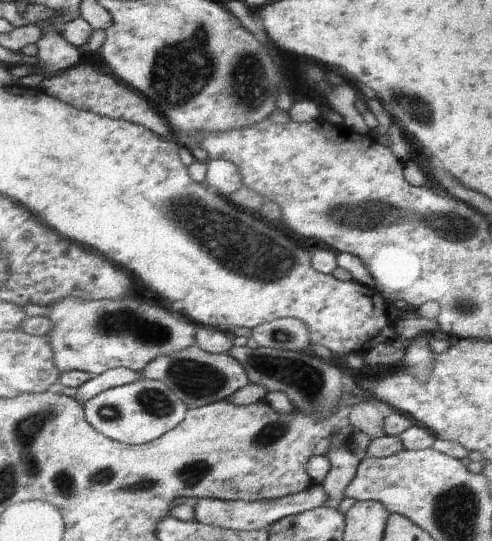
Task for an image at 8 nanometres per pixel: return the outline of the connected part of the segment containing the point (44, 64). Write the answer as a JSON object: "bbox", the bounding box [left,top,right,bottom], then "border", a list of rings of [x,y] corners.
{"bbox":[20,19,83,88],"border":[[[50,19],[47,21],[42,22],[44,35],[36,43],[38,63],[32,65],[36,68],[36,72],[21,79],[20,85],[24,87],[38,88],[39,83],[48,76],[48,73],[59,74],[76,65],[83,58],[82,51],[68,43],[66,38],[56,31]]]}

